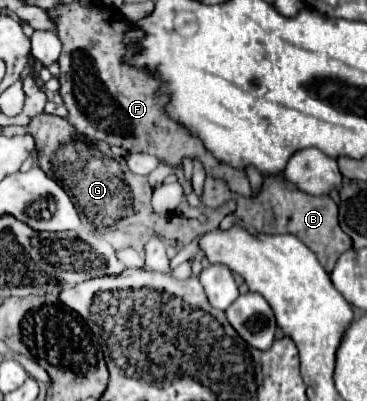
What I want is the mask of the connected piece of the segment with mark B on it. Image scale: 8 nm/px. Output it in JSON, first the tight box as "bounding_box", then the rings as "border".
{"bounding_box":[202,176,350,272],"border":[[[206,176],[204,182],[204,190],[202,190],[202,204],[208,208],[216,208],[220,204],[224,204],[226,200],[236,200],[236,212],[226,216],[222,220],[222,228],[230,228],[230,224],[236,224],[236,220],[240,220],[242,224],[246,224],[246,228],[250,228],[250,232],[266,232],[266,234],[294,234],[298,240],[302,240],[320,260],[320,264],[324,266],[326,272],[330,272],[330,268],[336,264],[338,256],[346,250],[350,250],[350,240],[346,240],[346,234],[338,228],[338,206],[334,204],[334,200],[326,194],[322,196],[312,196],[306,194],[294,186],[286,186],[288,182],[282,180],[282,176],[264,176],[262,188],[256,196],[240,196],[230,192],[228,184],[222,178],[214,178],[214,176]]]}

